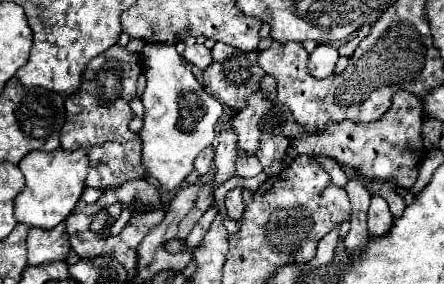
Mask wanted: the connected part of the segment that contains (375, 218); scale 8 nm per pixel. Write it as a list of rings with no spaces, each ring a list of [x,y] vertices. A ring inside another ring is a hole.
[[[373,195],[371,199],[371,207],[367,211],[367,223],[369,223],[369,237],[383,237],[389,233],[389,229],[393,227],[393,215],[385,203],[385,199],[381,199],[379,195]]]

